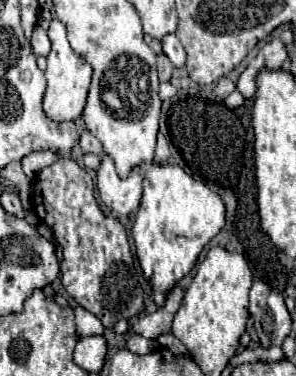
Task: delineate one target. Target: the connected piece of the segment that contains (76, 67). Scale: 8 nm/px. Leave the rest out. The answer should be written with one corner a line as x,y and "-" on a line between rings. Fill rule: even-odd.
53,18
47,34
51,40
51,52
47,56
47,70
45,70
47,92
43,98
43,110
55,122
77,120
83,114
85,98
87,98
87,92
91,86
91,76
93,76
91,66
71,50
69,42
67,42
67,28
63,28
61,20

